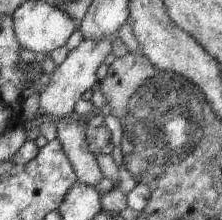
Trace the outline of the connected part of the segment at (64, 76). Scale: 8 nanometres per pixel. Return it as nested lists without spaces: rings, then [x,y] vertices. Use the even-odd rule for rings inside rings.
[[[117,33],[102,39],[83,39],[77,48],[68,52],[67,58],[50,74],[49,84],[40,94],[42,114],[48,114],[55,120],[70,117],[74,112],[73,106],[84,92],[92,90],[98,81],[95,73],[97,68],[112,58],[112,42]]]

